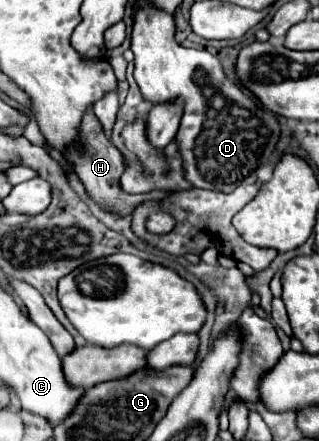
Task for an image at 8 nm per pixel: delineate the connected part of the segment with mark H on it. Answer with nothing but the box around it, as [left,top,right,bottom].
[71,111,170,217]

